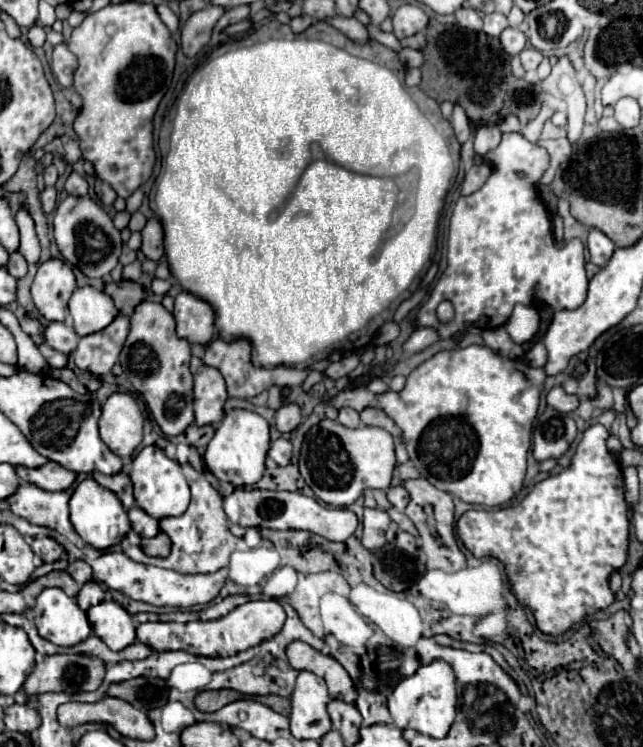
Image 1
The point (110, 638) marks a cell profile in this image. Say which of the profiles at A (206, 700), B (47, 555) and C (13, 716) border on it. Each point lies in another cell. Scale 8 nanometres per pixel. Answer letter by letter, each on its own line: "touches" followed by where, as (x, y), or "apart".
A: apart
B: apart
C: apart

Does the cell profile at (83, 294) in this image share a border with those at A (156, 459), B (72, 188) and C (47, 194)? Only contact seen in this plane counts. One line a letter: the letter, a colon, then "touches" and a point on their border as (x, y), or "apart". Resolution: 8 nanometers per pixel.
A: apart
B: apart
C: apart

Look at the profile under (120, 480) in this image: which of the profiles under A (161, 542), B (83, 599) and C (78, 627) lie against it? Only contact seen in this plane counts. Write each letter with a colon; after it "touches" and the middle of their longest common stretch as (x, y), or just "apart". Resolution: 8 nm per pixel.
A: apart
B: apart
C: apart

